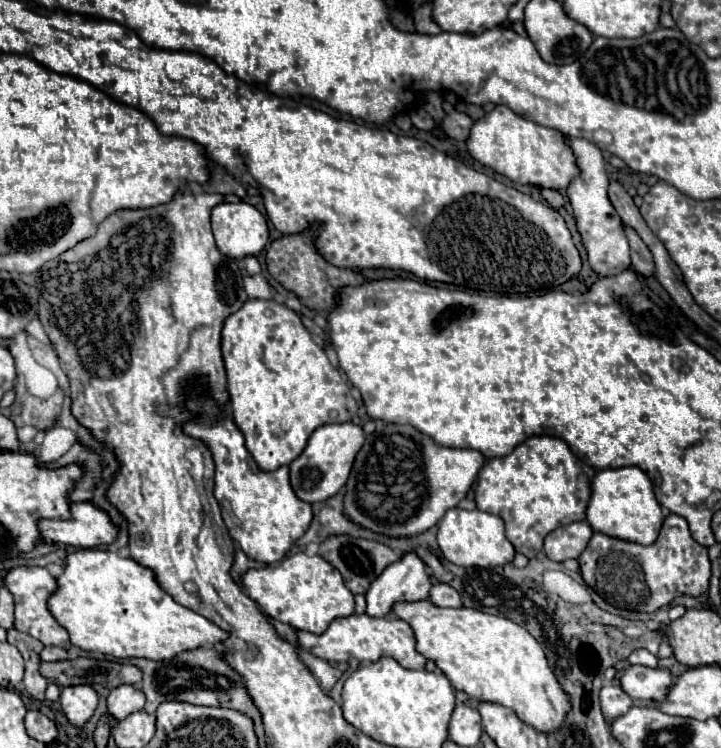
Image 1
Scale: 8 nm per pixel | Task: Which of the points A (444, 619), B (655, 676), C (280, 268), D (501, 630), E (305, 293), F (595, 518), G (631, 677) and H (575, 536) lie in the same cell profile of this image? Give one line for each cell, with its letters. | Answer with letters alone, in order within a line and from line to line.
A D
B G
C E
F
H

